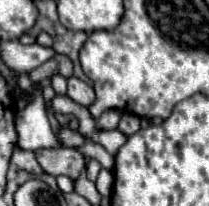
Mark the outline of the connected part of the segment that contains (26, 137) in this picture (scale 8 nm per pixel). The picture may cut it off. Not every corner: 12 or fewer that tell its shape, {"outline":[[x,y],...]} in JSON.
{"outline":[[28,73],[17,83],[34,101],[16,115],[16,147],[36,151],[60,143],[42,93]]}

